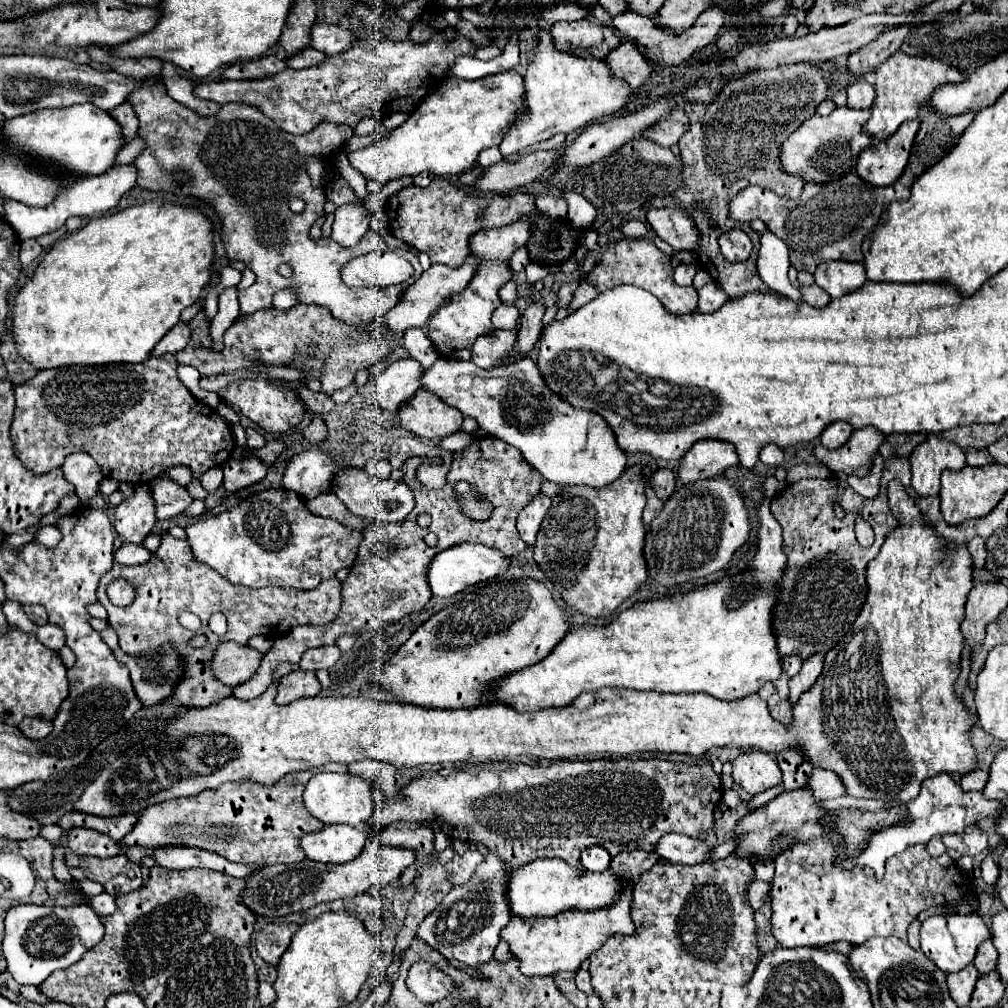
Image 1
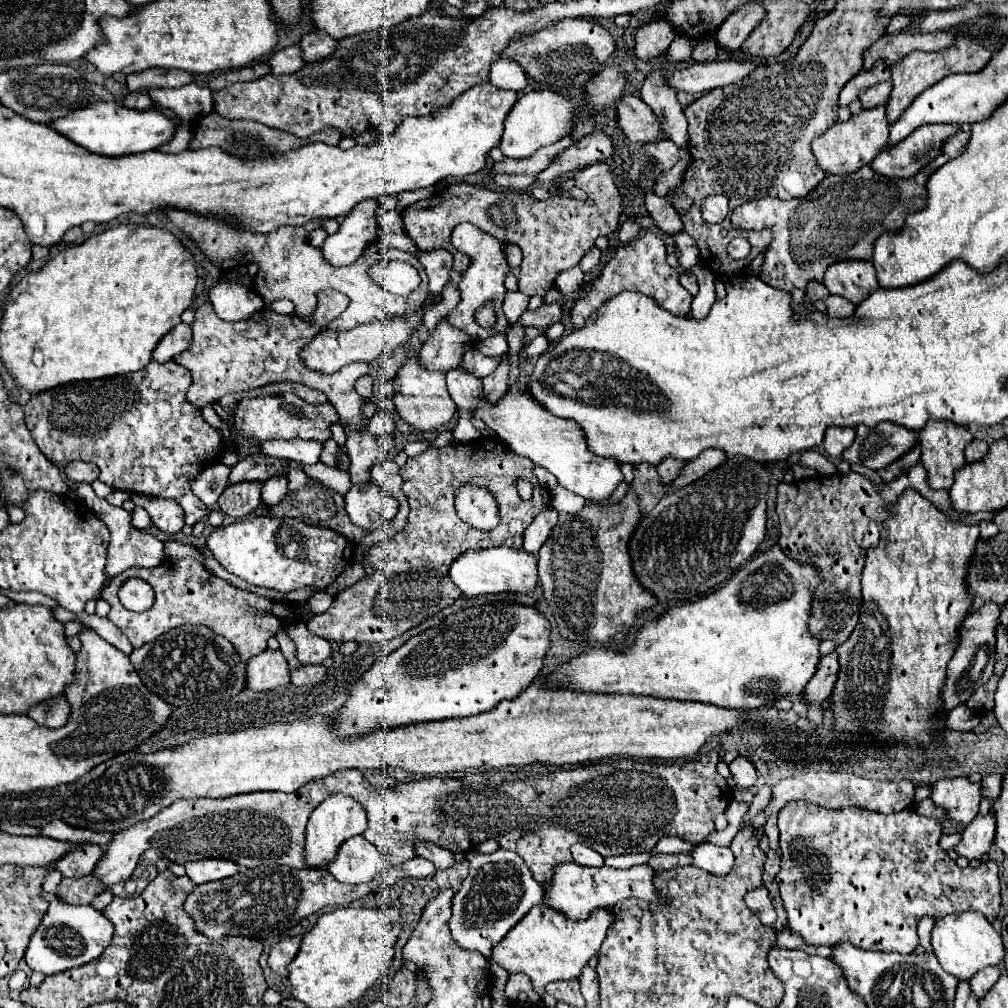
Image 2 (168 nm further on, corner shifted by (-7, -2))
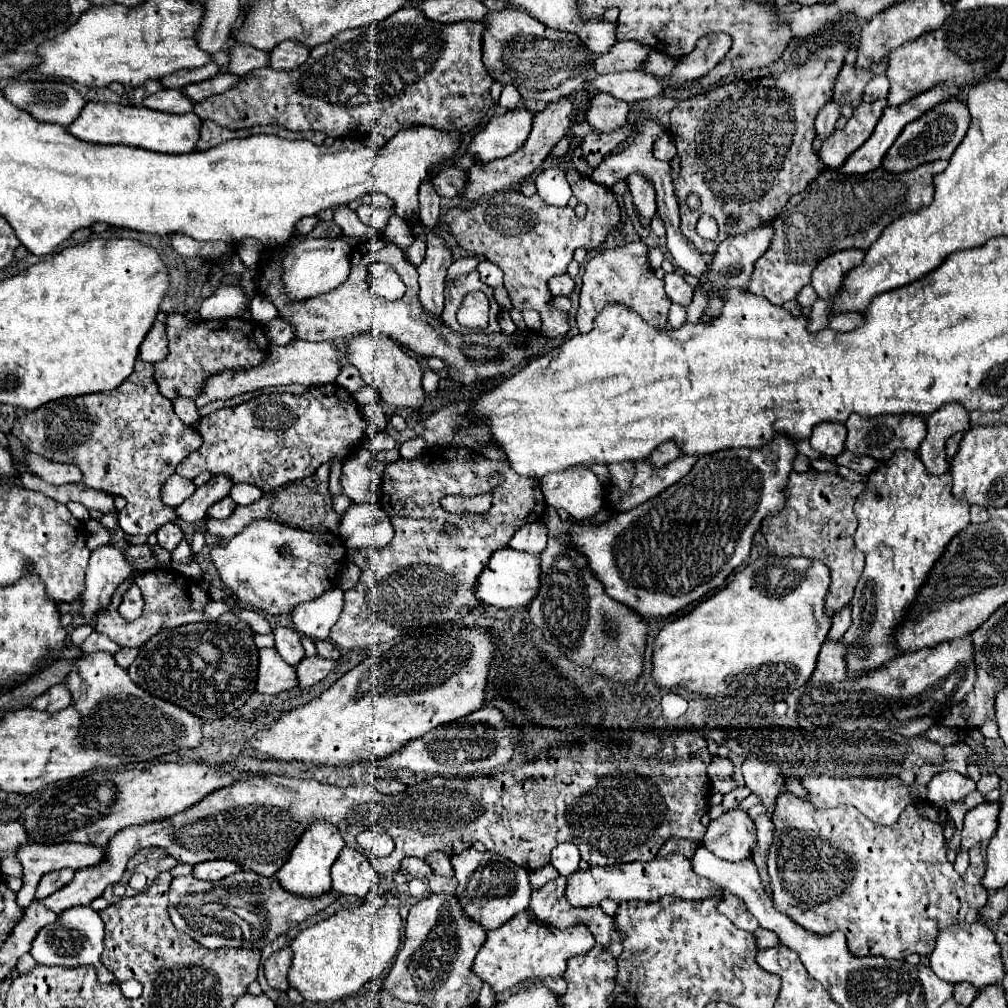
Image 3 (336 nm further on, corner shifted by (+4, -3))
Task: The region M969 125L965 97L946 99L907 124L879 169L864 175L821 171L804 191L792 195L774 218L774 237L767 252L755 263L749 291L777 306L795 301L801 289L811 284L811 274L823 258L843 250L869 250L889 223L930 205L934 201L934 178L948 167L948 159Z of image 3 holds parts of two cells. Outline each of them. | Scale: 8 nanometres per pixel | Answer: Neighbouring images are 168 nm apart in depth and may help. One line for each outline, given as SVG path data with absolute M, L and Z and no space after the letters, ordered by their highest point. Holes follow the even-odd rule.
M959 95L956 98L946 99L942 103L935 104L933 109L920 115L919 119L911 121L901 131L893 146L885 154L882 167L889 171L903 172L923 166L925 163L948 160L965 137L969 125L970 113L965 97Z
M948 160L925 163L923 166L903 172L889 171L881 166L864 175L844 175L840 170L824 169L804 191L792 195L783 206L783 210L774 218L774 237L767 252L755 263L748 284L749 291L777 306L787 301L795 301L801 289L811 284L811 274L823 258L843 250L869 250L889 223L906 213L930 205L934 201L934 178L946 167Z

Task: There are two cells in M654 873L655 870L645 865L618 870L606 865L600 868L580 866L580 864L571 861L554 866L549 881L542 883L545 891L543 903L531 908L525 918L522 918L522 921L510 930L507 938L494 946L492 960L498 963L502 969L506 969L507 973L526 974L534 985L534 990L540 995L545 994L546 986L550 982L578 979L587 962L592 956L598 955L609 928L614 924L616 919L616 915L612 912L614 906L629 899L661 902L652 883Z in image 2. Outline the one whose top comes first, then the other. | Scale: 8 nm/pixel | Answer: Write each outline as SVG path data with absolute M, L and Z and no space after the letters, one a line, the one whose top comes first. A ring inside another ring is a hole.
M574 861L561 863L553 867L549 881L542 883L545 891L543 904L577 921L589 919L595 912L612 911L618 903L629 899L661 902L652 883L654 873L655 870L645 865L618 870L606 865L600 868L580 866Z
M546 904L530 909L525 918L510 930L507 938L492 949L491 958L507 973L523 973L530 978L534 990L545 994L546 986L556 980L572 980L582 974L587 962L604 942L609 928L616 919L612 911L592 913L586 920L570 920Z

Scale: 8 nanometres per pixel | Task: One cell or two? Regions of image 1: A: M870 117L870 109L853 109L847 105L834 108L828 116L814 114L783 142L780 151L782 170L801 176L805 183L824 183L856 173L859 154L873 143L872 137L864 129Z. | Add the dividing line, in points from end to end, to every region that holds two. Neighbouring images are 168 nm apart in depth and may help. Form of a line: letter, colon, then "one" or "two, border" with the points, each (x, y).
A: one

